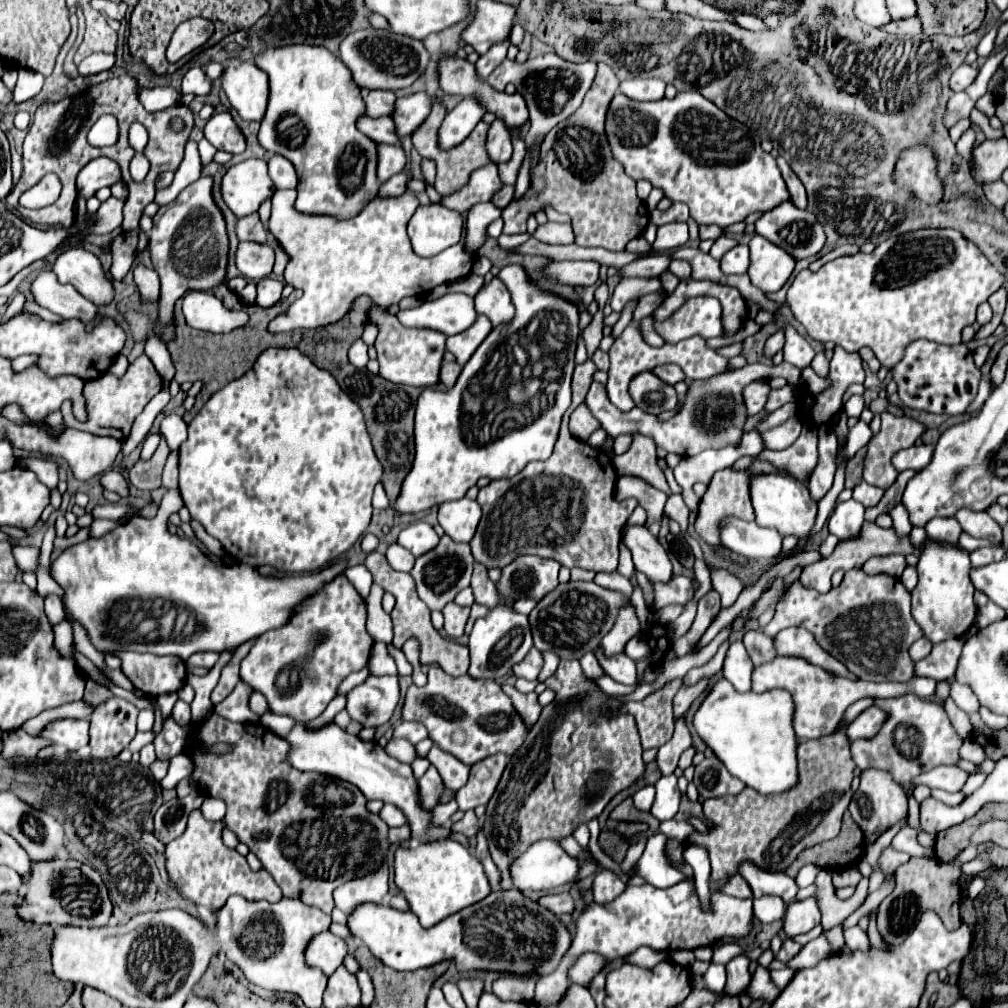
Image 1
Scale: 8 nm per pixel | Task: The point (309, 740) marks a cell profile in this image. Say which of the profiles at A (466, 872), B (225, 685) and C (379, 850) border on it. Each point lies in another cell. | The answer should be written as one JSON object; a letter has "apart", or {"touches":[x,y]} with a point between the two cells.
{"A":{"touches":[428,841]},"B":"apart","C":{"touches":[318,772]}}

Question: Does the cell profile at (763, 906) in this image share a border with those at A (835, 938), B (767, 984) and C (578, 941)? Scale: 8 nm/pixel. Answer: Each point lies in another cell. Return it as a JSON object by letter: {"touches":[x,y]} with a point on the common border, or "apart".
{"A":"apart","B":"apart","C":{"touches":[753,907]}}

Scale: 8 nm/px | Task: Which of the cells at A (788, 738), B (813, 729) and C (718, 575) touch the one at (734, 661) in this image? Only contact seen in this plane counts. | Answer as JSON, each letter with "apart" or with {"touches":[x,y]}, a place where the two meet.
{"A":{"touches":[734,686]},"B":{"touches":[751,677]},"C":"apart"}

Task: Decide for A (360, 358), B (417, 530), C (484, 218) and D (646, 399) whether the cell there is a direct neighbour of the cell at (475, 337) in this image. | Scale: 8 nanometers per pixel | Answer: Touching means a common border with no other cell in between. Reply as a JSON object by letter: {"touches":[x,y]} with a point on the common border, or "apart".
{"A":"apart","B":"apart","C":"apart","D":"apart"}

